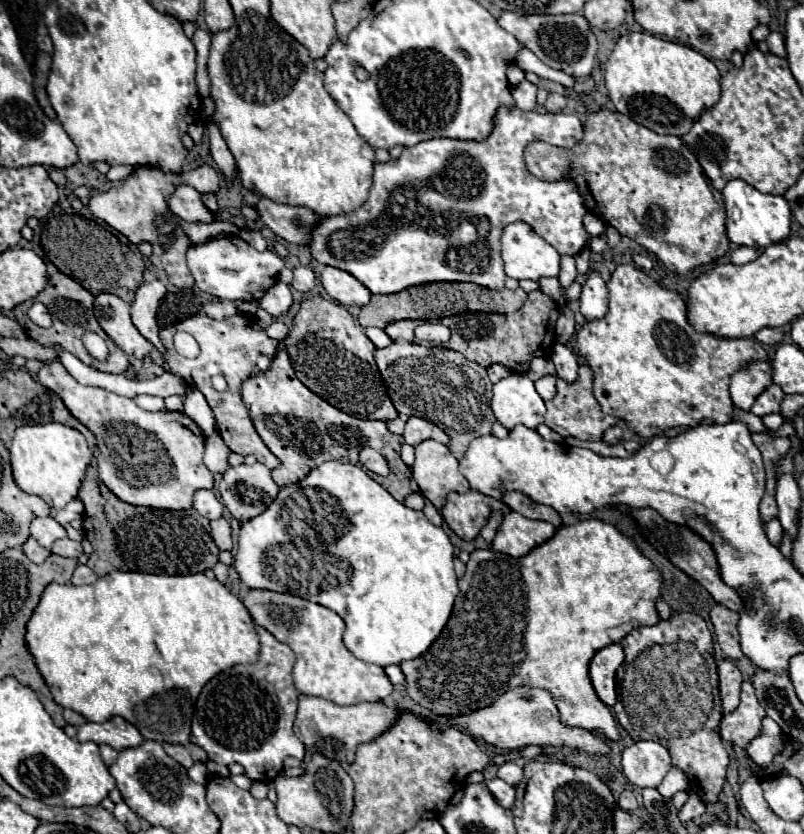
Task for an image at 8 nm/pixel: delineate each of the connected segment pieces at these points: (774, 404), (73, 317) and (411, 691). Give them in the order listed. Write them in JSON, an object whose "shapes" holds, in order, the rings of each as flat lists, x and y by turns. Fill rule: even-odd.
{"shapes":[[[771,384,763,394,757,396,755,404,751,406,751,412,757,414,757,416,779,412,779,404,781,404,783,398,785,398,785,392,777,384]],[[61,272,51,274,49,280,47,280,45,290,39,292,39,294,33,298,33,302,41,302,41,304,45,304,45,306,49,308,53,326,51,326,51,328,39,328,37,324,33,324,33,322,29,320,29,316,27,316,27,310,31,308,31,302,27,300,27,302,15,306,15,308,13,308,13,314,15,314,15,320,21,324,21,328,25,328,25,332,27,332,29,338,37,340,41,346,61,346,63,350,75,354,83,364,87,364,87,366,91,366,91,368,95,368,95,370,101,370,101,372,123,374,123,372,129,368,129,358,125,356,125,352,121,352,121,348,117,348,117,344,113,344,113,340,109,340,109,336,103,332,103,328,101,328,99,322,97,322,97,318,95,318,95,314,93,314,93,296,91,296,81,284,77,284,73,278,69,278,69,276,61,274],[89,330,91,330,91,332,97,332,97,334,109,344,109,350,111,350,111,352,109,352,107,362,99,362,99,360,91,358,91,356,87,354,87,350,83,348,83,344,81,344,81,332,89,332]],[[583,520,571,526,559,526,557,532,553,534,553,538,549,538,547,542,535,546,529,554,521,556,521,558,511,558,507,554,495,552,495,550,475,550,467,562,467,570,463,574,463,578,459,578,459,596,455,598,455,606,453,606,453,614,447,622,447,626,443,628,441,636,431,644,431,648,421,654,415,660,407,660,401,662,401,670,405,674,405,682,407,682,407,696,419,704,423,710,437,714,437,716,463,716,463,714,471,714,475,710,487,708,495,702,497,696,517,688,517,686,529,686,529,688,543,688,547,692,551,692,553,702,561,714,561,722,569,728,585,728,591,732,599,732,603,738,617,742,621,740,619,728,617,728,617,720,611,714,611,708,607,708,605,704,601,704,601,700,597,700,591,680,589,680,589,660,593,658,593,652,597,652,599,648,607,646,607,644,617,644,621,642,633,628,637,626,653,626,655,622,659,622,657,610,655,610,655,600,661,598,661,574,657,572,657,568,637,550,635,542,625,538,621,532,617,532,611,524,605,524,601,520]]]}

